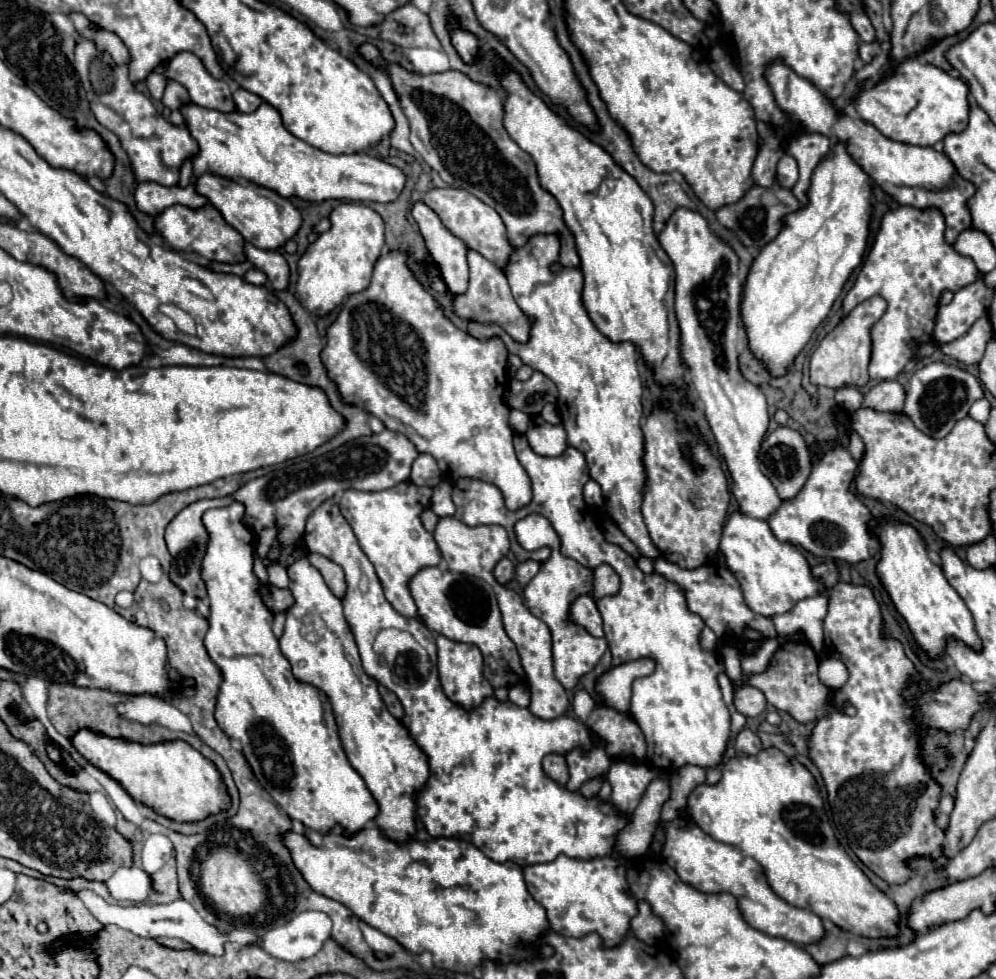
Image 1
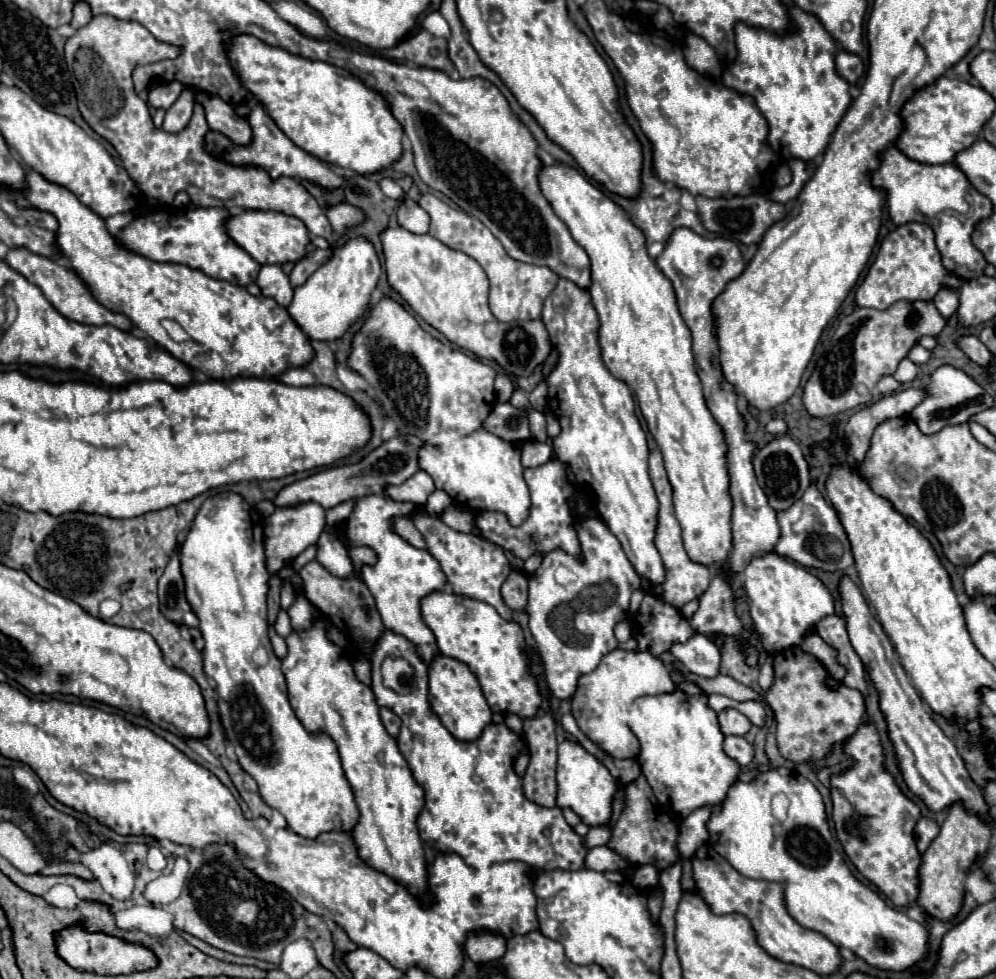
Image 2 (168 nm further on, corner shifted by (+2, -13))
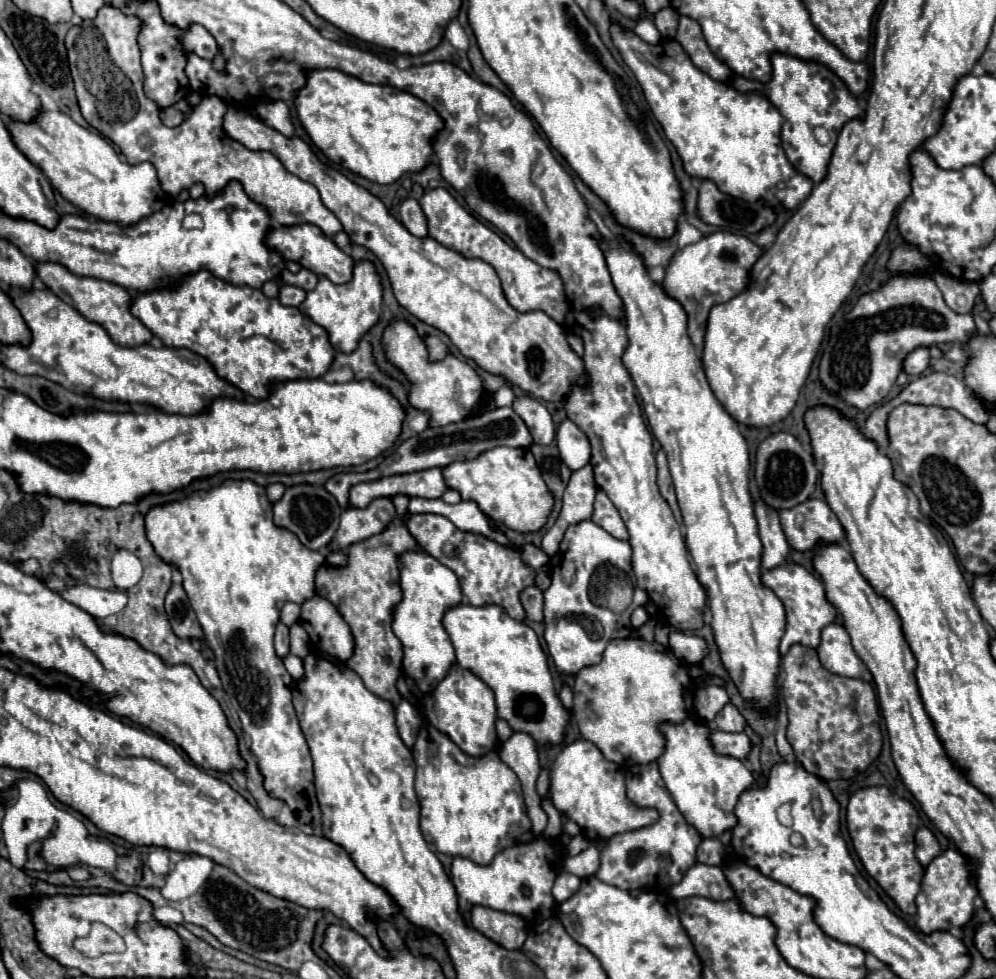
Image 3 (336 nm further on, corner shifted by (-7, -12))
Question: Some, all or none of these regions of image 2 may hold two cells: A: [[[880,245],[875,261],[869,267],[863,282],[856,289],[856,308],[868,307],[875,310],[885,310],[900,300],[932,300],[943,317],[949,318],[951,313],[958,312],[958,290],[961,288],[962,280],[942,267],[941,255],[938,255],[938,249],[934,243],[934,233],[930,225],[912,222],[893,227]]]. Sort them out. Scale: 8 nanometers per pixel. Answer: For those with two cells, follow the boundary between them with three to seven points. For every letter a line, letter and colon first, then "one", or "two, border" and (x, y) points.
A: two, border (957, 290), (943, 286), (934, 295), (932, 300)

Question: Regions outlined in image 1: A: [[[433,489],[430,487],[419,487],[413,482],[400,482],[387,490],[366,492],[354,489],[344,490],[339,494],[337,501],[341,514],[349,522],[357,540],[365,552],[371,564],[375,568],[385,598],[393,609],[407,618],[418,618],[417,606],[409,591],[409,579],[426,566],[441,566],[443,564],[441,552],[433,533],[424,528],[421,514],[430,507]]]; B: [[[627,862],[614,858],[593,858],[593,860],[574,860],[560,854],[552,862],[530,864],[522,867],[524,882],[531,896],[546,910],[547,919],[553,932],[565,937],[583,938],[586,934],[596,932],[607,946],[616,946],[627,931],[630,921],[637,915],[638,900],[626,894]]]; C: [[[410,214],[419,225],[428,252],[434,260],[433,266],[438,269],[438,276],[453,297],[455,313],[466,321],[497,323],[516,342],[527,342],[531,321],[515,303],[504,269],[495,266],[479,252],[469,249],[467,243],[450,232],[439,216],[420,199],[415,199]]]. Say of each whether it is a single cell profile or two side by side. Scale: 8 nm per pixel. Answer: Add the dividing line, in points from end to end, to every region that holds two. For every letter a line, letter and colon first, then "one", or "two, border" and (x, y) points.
A: one
B: one
C: two, border (470, 249), (466, 253), (468, 268), (466, 292), (453, 297)

